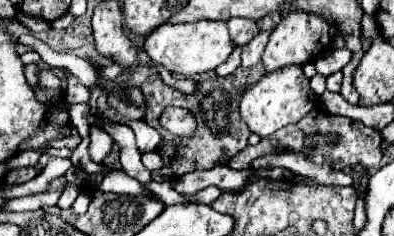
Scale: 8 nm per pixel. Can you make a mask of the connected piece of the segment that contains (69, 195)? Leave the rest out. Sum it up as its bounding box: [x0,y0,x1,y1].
[57,184,81,210]

